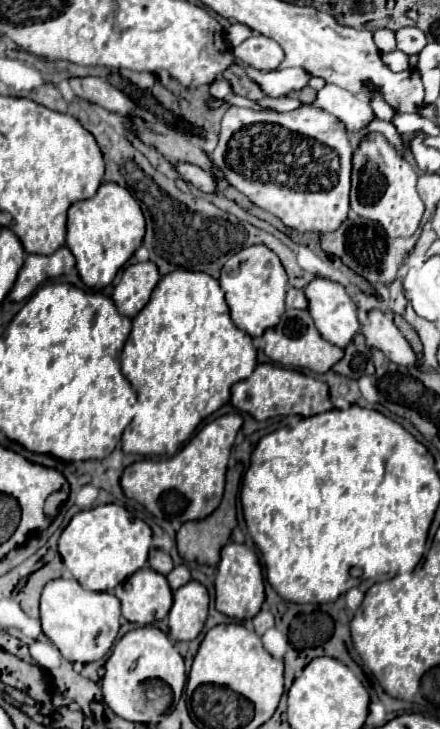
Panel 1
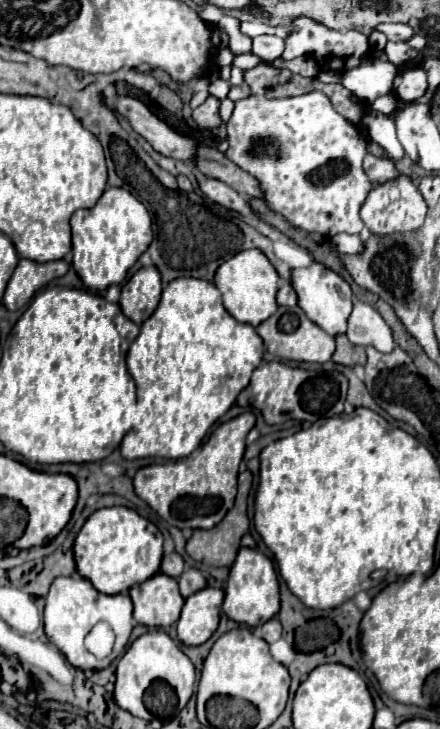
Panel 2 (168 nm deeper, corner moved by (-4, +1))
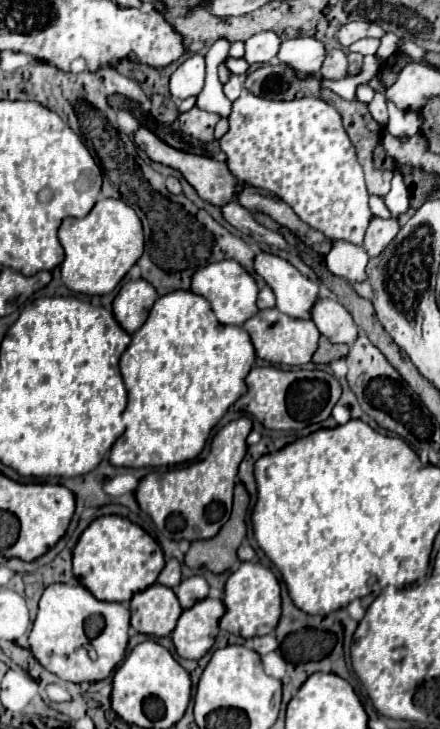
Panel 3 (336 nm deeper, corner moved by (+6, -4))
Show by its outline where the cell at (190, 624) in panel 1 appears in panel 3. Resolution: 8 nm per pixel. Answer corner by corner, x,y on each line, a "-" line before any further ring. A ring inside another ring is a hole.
210,597
186,609
172,633
176,653
182,659
202,659
216,641
218,621
224,611
224,603

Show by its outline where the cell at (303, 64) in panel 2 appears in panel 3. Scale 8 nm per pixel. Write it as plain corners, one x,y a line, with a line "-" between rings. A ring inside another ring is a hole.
228,57
226,65
228,65
230,73
234,73
234,75
246,75
246,71
250,69
250,65
244,59
232,59
232,57

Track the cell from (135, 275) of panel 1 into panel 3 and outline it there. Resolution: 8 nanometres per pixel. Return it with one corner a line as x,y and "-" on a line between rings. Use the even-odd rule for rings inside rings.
144,279
130,281
120,289
120,293
114,299
112,305
114,317
132,335
144,325
156,299
158,299
156,289
148,281

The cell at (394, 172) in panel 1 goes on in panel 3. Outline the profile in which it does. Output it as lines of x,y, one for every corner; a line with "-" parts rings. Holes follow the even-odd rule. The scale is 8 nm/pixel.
374,217
370,221
370,227
366,231
366,239
364,239
364,247
368,251
370,257
378,257
378,253
382,253
382,249
386,249
386,245
396,237
400,225
398,219
380,219

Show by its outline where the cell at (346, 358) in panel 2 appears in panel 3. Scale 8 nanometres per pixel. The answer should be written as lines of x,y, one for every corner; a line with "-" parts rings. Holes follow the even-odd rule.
320,337
318,349
316,349
312,361
314,363
332,363
334,359
344,357
346,353
348,353
348,345
334,345
326,337

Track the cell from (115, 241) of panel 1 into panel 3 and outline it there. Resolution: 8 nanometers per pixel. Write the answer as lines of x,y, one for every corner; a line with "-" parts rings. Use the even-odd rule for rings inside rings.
100,199
82,219
64,219
58,229
58,239
66,251
62,282
70,291
84,295
106,295
114,291
120,279
144,253
140,217
132,207
118,199

